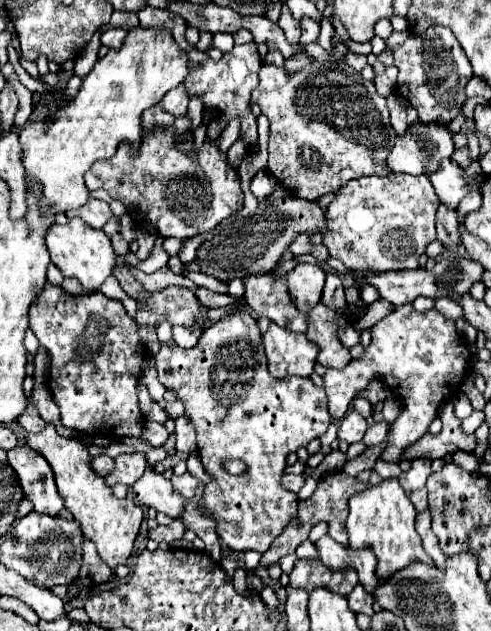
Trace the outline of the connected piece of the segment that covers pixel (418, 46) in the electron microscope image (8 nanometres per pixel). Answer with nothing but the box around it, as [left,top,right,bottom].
[393,27,471,123]

